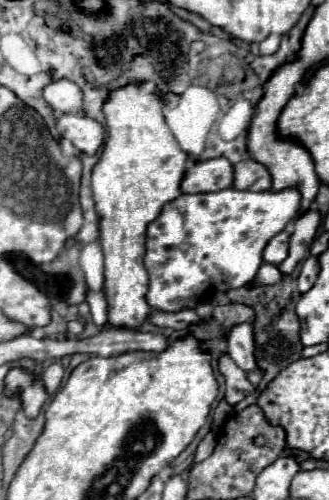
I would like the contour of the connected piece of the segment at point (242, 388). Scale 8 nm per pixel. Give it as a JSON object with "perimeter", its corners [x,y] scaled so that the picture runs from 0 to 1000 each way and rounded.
{"perimeter":[[[678,710],[666,722],[666,742],[684,750],[690,762],[690,782],[684,782],[684,802],[714,814],[739,794],[751,794],[757,786],[769,786],[781,778],[781,770],[769,770],[751,754],[745,742],[733,742],[696,710]]]}

